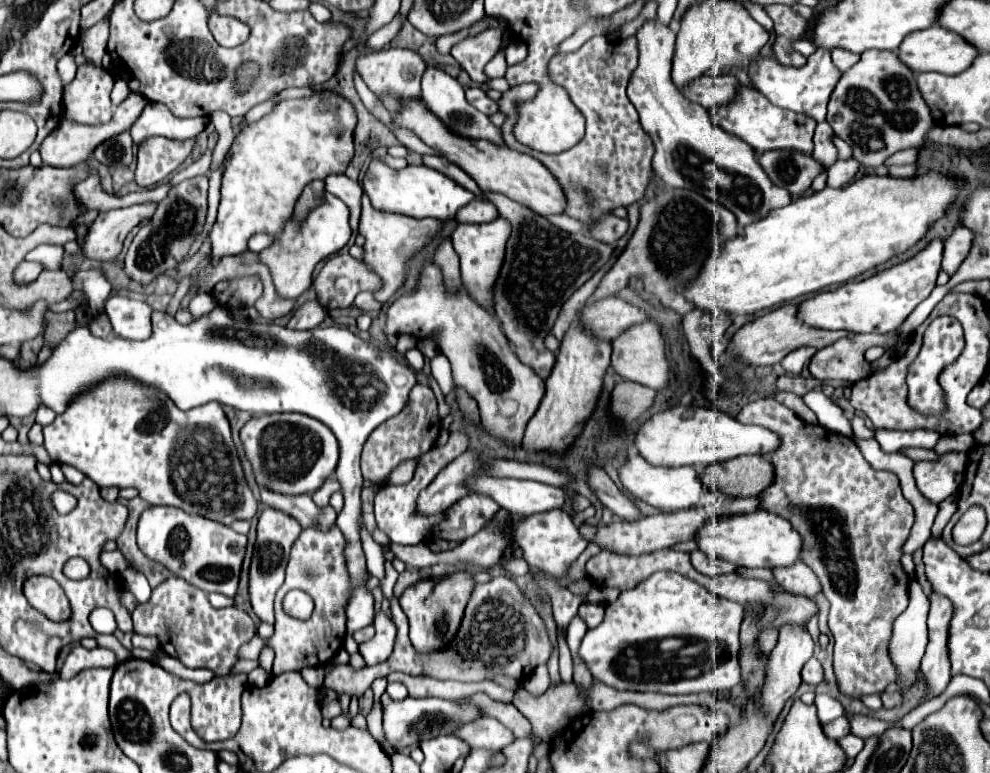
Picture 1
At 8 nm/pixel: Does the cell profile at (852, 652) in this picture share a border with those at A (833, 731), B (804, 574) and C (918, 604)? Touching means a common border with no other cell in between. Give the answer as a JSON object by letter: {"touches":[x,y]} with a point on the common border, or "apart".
{"A":"apart","B":{"touches":[814,573]},"C":{"touches":[891,632]}}

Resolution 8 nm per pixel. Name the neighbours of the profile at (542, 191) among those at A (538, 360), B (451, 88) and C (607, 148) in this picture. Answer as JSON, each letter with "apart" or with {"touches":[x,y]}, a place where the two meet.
{"A":{"touches":[515,201]},"B":{"touches":[456,134]},"C":{"touches":[547,168]}}

